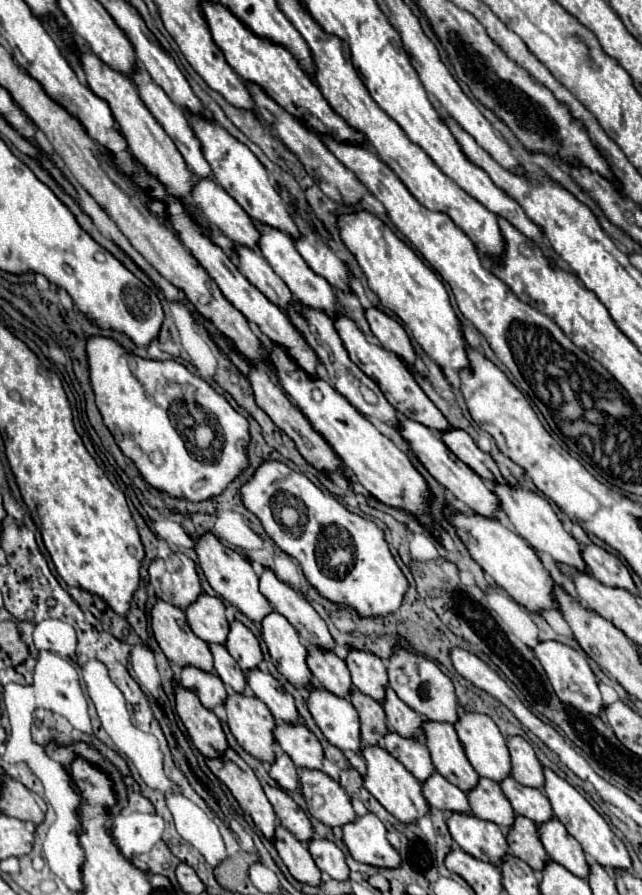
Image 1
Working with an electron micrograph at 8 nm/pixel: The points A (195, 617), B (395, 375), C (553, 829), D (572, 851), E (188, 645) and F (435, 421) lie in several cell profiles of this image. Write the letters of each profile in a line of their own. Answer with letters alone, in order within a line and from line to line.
A
B F
C D
E

